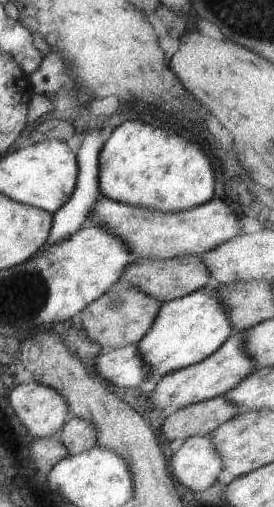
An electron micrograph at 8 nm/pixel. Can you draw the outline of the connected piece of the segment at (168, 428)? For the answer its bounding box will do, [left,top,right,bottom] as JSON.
[161,394,243,442]

